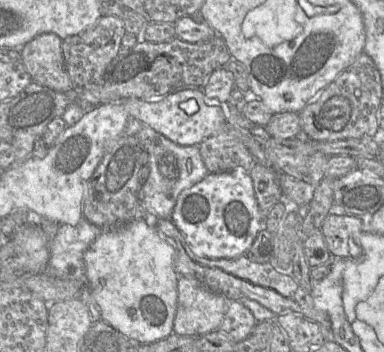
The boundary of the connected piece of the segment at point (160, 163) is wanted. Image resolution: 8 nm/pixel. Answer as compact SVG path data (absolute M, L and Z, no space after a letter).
M135 118L128 120L124 134L135 136L149 153L150 173L142 184L141 201L155 219L171 218L179 194L209 173L201 158L199 145L178 145Z

